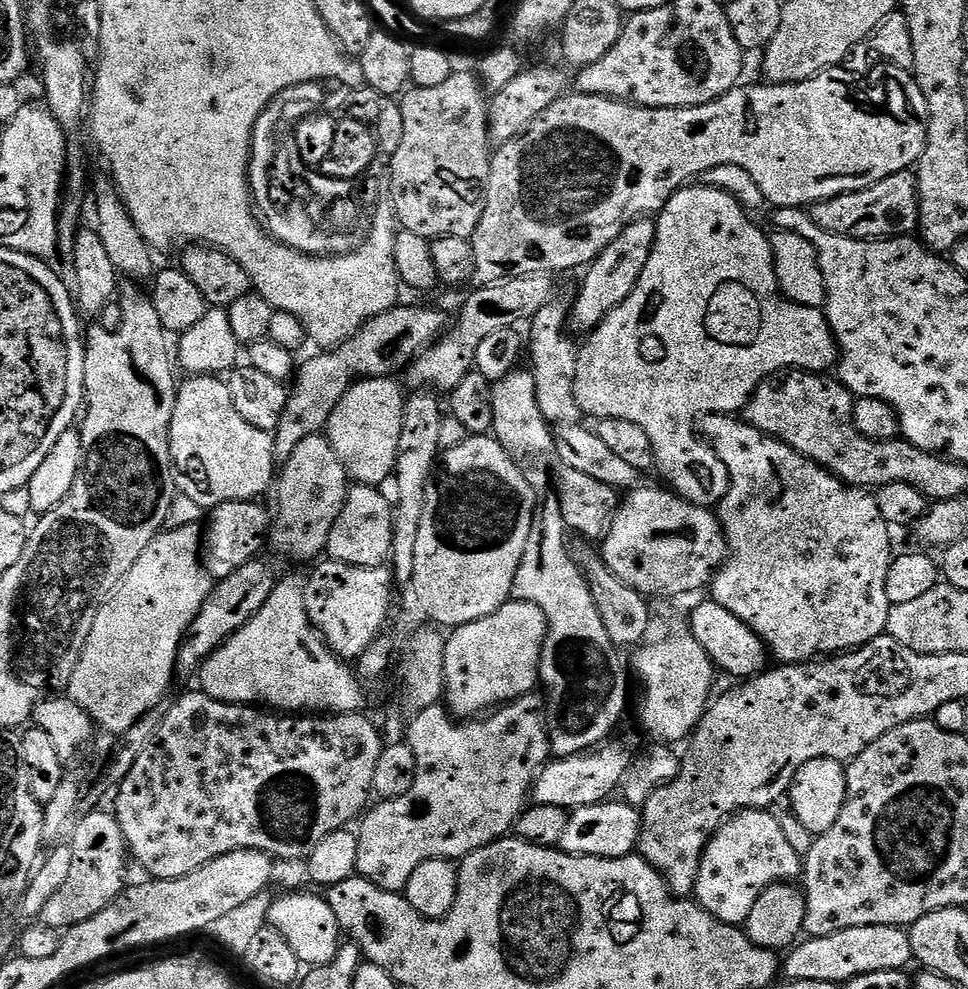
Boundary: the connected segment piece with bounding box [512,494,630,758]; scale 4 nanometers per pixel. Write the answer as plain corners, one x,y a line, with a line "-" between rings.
555,495
535,501
532,529
514,578
512,591
516,600
538,606
548,619
548,633
540,655
540,678
546,699
542,704
548,746
556,758
579,756
603,745
624,716
628,704
628,678
620,661
621,649
606,634
602,614
594,606
579,564
564,545
564,519

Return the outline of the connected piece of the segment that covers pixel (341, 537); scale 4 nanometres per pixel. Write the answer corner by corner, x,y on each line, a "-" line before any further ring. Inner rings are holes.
353,485
342,512
331,527
325,548
327,557
348,565
383,567
391,557
394,511
391,501
373,485

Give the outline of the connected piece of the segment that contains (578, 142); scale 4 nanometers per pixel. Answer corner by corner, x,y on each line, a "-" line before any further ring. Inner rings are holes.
837,66
825,68
824,71
802,82
793,84
760,84
741,83
730,89
724,96
710,101
702,106
693,108
647,108
637,104
627,104
625,100
611,100
608,96
591,96
590,94
565,94
559,100
542,110
534,122
530,122
528,129
519,138
499,145
491,153
492,165
488,171
486,191
484,193
484,213
472,235
472,249
474,250
474,272
472,280
477,285
499,284
502,280
513,280
519,276
533,276
534,274
557,274
568,272
571,268
583,269
592,263
628,224
641,218
659,214
666,206
668,199
679,188
689,183
691,176
703,177
705,172
718,166
738,166
758,182
758,190
762,190
765,201
769,205
781,208
794,206
803,208
817,204
820,200
834,198
842,194
850,194
862,190
866,186
874,186
874,182
882,182
882,178
890,178
890,174
907,172
920,160
922,150
926,146
928,137
928,107
926,98
922,98
922,90
918,86
916,77
906,68
891,66
880,68
873,76
856,77
847,72
847,67

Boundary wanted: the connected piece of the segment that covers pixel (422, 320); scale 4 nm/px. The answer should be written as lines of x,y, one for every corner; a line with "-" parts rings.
401,303
395,308
391,308
390,310
386,310
382,314
378,314
374,318
370,318
361,326
361,328
359,328
358,331
356,331
356,333
354,333
351,338
349,338
349,340
343,340
342,343
337,344
334,348
317,351
317,356
312,356
309,358
308,361
305,362
305,364
303,361
303,363
299,365
298,371
290,384
288,401
286,402
286,410
282,410
282,422
278,422
278,426
276,427
274,433
277,461
283,462
285,460
288,460
290,458
290,454
294,454
295,448
298,447
303,440
305,440
306,438
310,438
311,436
321,435
321,433
323,433
325,429
327,429
330,418
332,417
332,415
334,414
334,410
338,406
338,402
342,402
342,398
348,391
350,391
353,384
357,383
357,381
362,380
383,380
385,378
392,378
397,375
395,372
401,371
400,373
403,373
405,370
412,367
412,364
415,362
415,360
420,357
420,355
422,355
422,353
425,352
425,350
428,349
431,344
437,344
441,336
443,336
444,333
448,331
450,327
450,319
448,320
448,316
446,313
439,312
439,310
436,308
419,308
419,306
416,304
403,304
404,303

